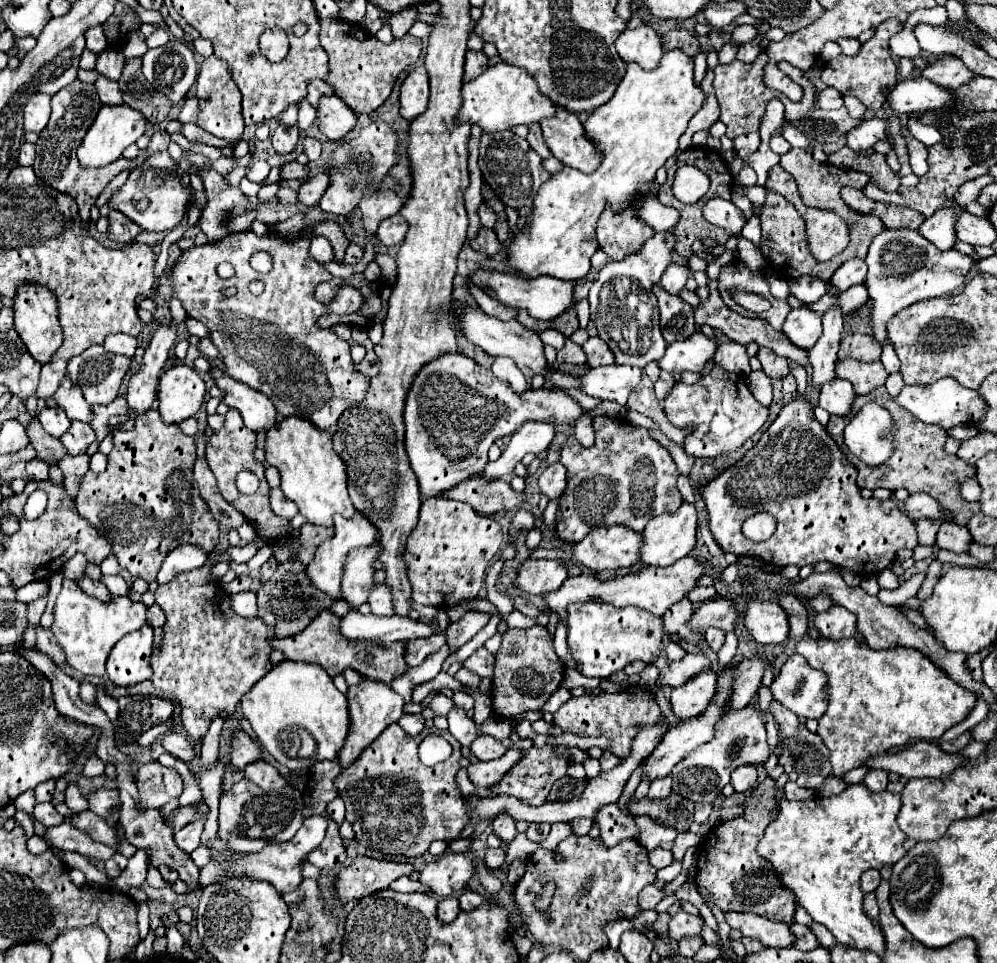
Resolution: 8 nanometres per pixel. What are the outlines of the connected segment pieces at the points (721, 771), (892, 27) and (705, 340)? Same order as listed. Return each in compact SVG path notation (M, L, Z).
M747 705L739 711L731 711L727 715L727 723L719 727L719 735L711 739L711 743L705 743L703 747L697 747L687 755L681 763L675 765L671 771L673 777L673 791L683 795L685 799L691 799L693 803L705 801L713 803L715 795L721 793L721 789L731 781L731 773L741 765L761 765L769 759L771 749L767 743L767 729L759 715L759 711L753 705Z
M889 19L887 23L883 23L883 27L879 27L875 31L875 35L861 45L861 51L855 57L839 55L837 59L825 63L821 81L825 85L837 89L841 95L857 97L867 109L873 109L873 111L883 109L887 103L885 91L897 83L897 77L895 77L897 67L895 67L891 53L889 53L889 39L891 39L891 35L901 31L901 27L903 27L903 23L895 23L895 19Z
M695 331L695 335L691 335L689 339L669 345L659 361L659 367L669 373L701 371L703 365L715 355L717 347L719 343L715 339L707 337L701 331Z

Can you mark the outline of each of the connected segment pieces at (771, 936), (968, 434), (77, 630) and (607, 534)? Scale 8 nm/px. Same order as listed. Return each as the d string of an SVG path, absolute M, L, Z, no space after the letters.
M725 913L727 923L739 929L745 937L759 939L765 947L793 947L797 937L783 921L773 921L753 913Z
M961 425L961 427L953 427L949 431L949 437L955 437L959 441L969 441L975 435L977 435L977 429L973 425Z
M63 579L63 589L53 609L55 621L51 625L51 631L61 649L65 651L69 665L73 669L77 669L87 677L101 677L105 675L105 661L113 645L127 633L141 629L147 623L145 613L147 613L145 603L131 601L127 595L125 597L111 595L111 599L105 603L99 601L97 597L83 593L75 581Z
M623 525L599 527L581 543L573 545L575 559L587 569L599 573L605 569L625 569L639 561L643 535Z

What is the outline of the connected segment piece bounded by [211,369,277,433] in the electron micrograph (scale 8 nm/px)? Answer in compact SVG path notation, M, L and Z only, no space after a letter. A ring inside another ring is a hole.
M211 369L211 377L223 391L223 401L227 405L233 405L241 413L247 429L255 433L267 433L271 427L277 425L277 411L271 399L267 399L263 393L251 391L251 387L247 387L245 383L237 383L217 369Z

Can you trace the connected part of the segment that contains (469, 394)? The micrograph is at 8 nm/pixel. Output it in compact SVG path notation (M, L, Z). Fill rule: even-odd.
M459 353L443 355L429 363L419 371L411 391L407 395L405 407L405 449L411 461L411 469L419 479L419 489L423 497L441 497L445 491L453 489L461 481L471 479L473 475L481 473L483 467L489 463L487 451L495 439L503 435L511 435L527 421L545 421L553 425L555 433L571 435L575 429L575 421L587 415L587 411L579 405L577 399L569 397L565 391L543 391L543 389L529 389L525 393L513 393L511 387L499 381L493 371L483 369L471 357L463 357Z

